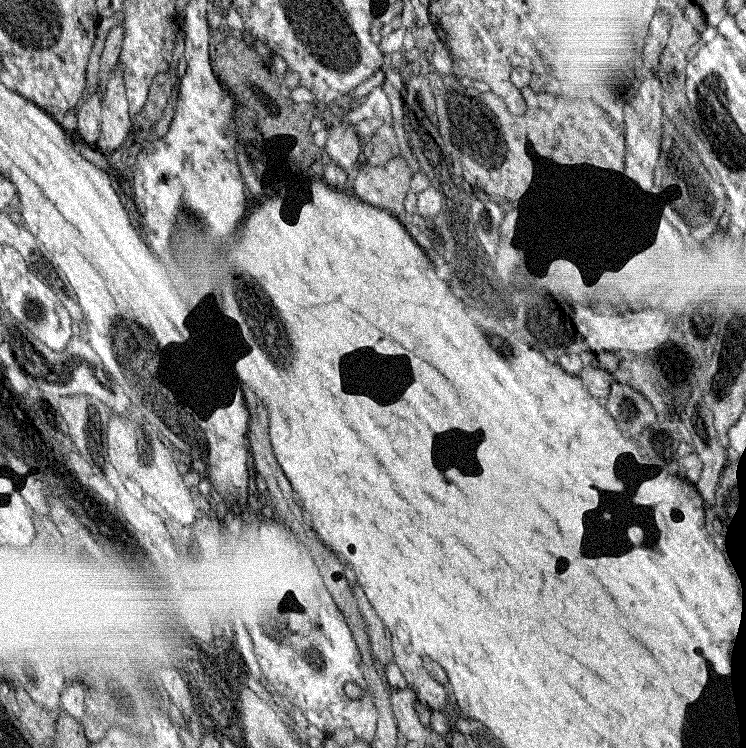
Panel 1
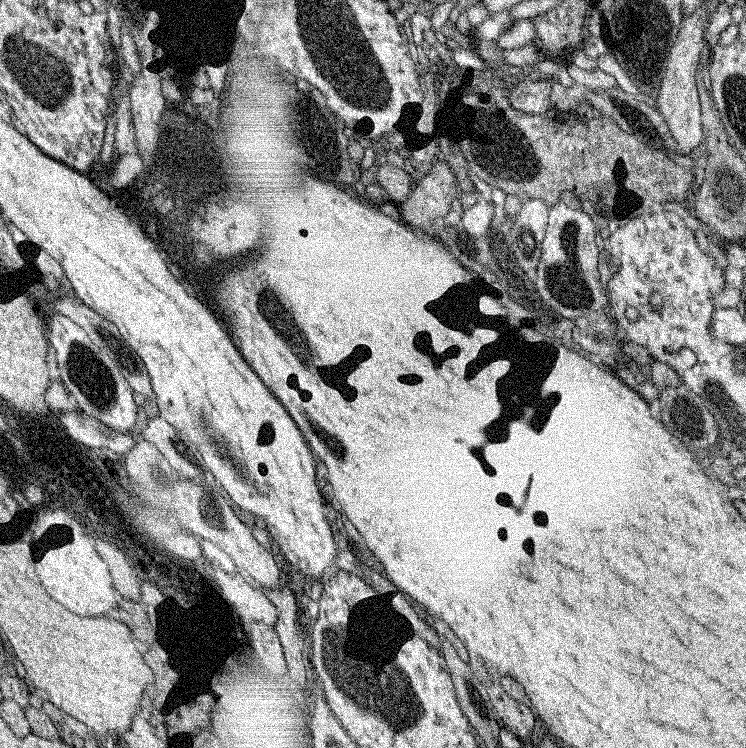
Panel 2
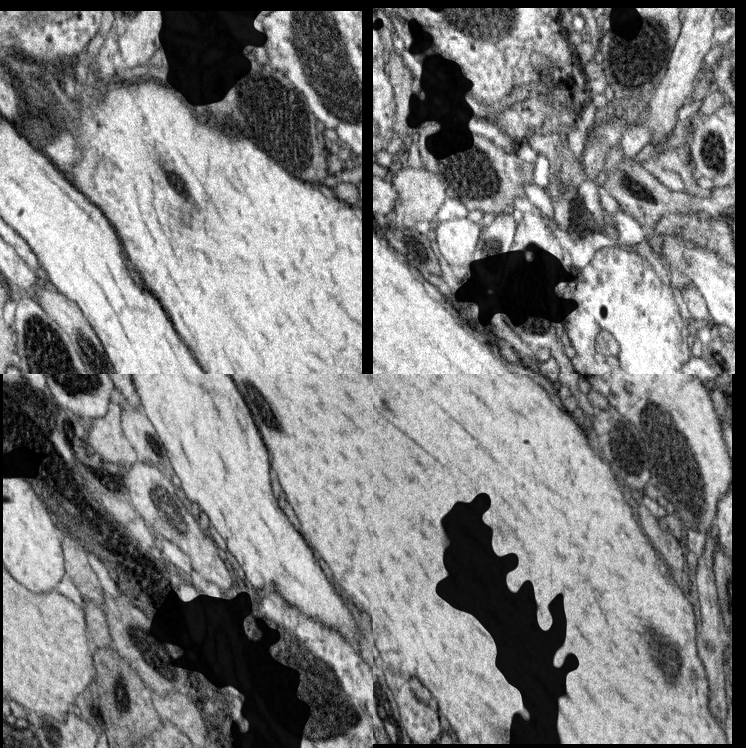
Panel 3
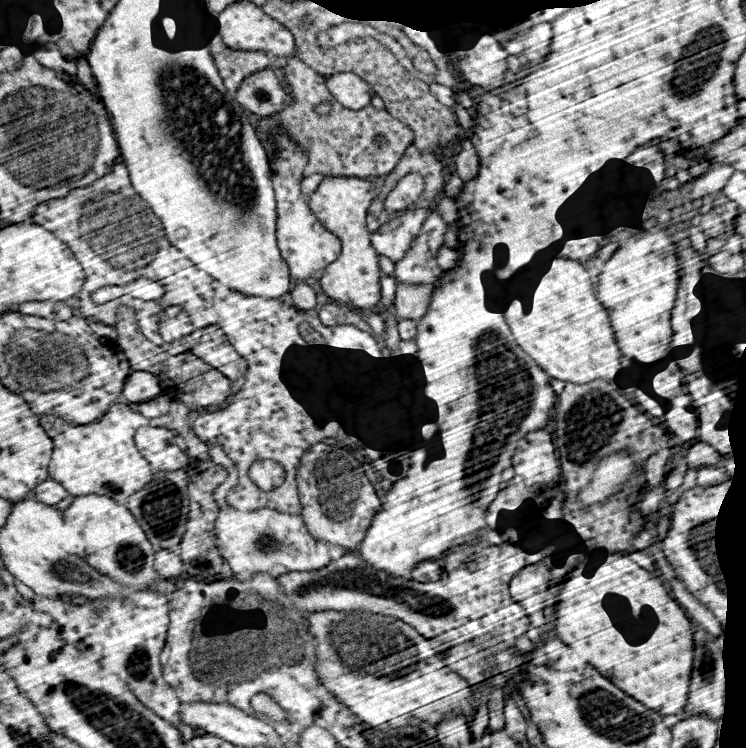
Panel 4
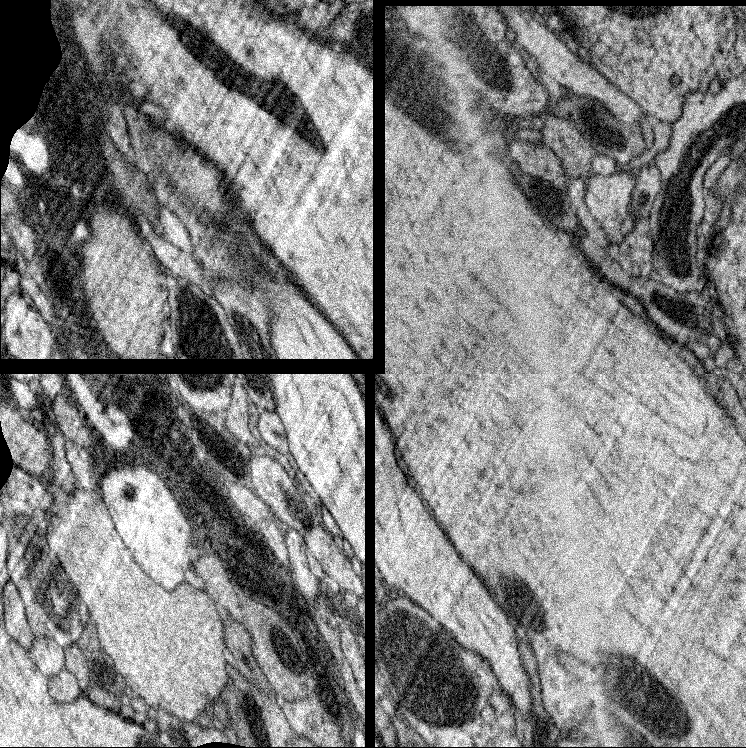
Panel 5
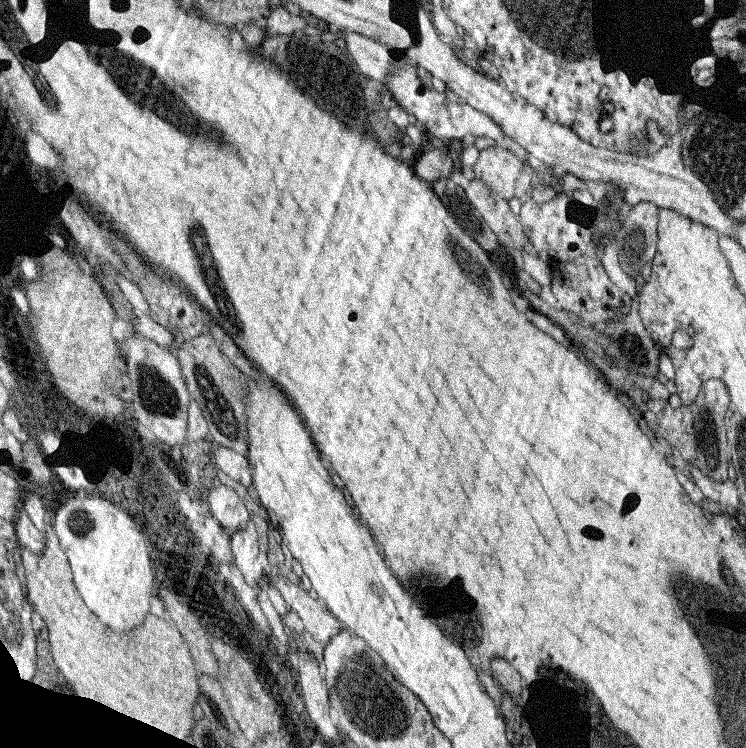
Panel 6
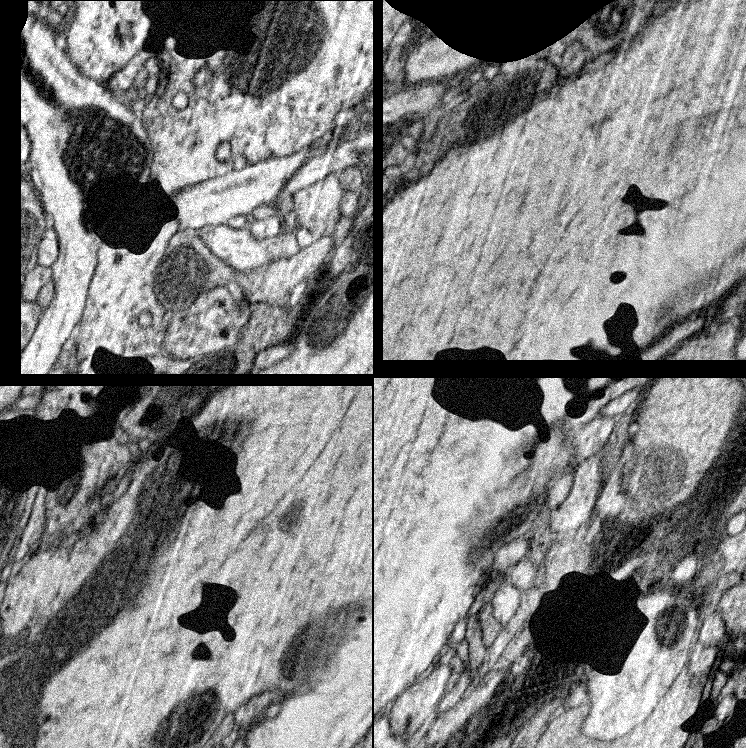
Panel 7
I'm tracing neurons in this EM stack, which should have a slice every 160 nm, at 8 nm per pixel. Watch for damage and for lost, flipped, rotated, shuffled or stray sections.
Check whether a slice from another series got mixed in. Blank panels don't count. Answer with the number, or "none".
4

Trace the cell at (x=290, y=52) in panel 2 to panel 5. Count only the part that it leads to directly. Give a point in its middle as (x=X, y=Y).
(x=473, y=35)

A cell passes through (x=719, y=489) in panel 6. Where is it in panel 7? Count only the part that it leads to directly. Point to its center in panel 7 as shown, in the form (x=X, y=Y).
(x=31, y=533)

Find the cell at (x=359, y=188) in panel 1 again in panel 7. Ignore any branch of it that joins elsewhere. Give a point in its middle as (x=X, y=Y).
(x=316, y=207)

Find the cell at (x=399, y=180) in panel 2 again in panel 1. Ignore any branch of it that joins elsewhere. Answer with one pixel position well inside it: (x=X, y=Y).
(x=344, y=148)

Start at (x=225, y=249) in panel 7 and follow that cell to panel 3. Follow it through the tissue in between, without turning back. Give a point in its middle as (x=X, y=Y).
(x=457, y=239)

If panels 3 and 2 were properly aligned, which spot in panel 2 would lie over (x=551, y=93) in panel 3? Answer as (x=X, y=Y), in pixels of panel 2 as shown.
(x=575, y=67)

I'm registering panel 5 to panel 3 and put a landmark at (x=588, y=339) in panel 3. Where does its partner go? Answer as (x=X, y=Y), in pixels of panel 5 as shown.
(x=729, y=292)

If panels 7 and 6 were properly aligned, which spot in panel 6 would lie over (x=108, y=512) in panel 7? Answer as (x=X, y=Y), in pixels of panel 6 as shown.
(x=667, y=486)

